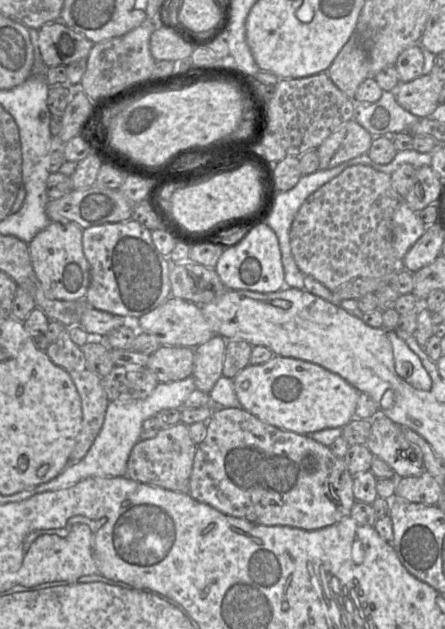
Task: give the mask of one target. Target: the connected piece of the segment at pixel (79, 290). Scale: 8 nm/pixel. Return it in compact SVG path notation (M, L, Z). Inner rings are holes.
M51 222L28 243L32 266L46 297L62 301L85 300L90 266L83 252L83 232L75 222Z

